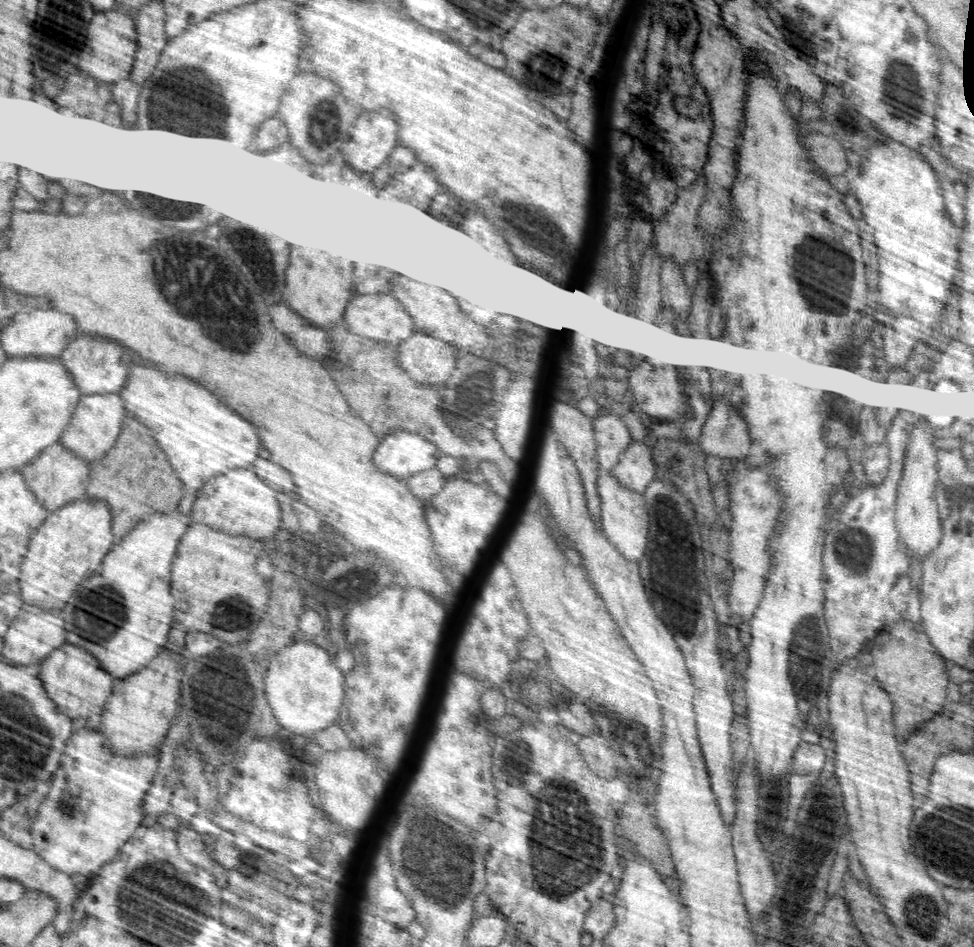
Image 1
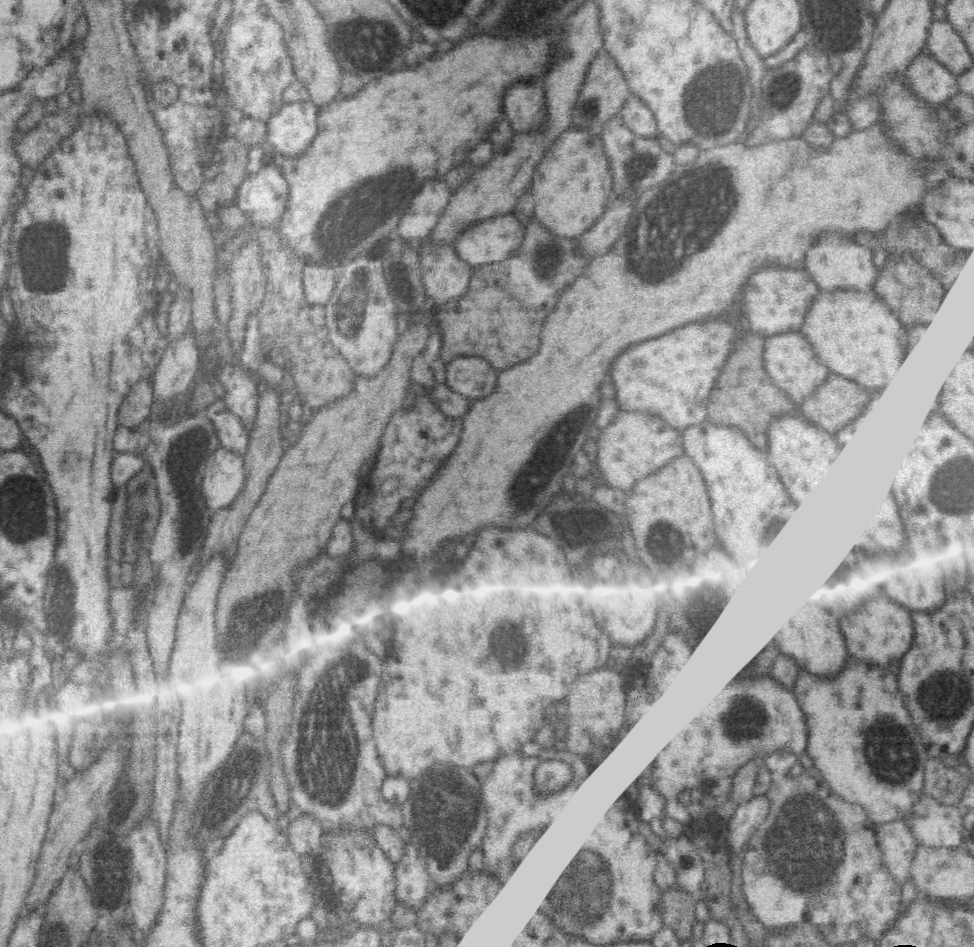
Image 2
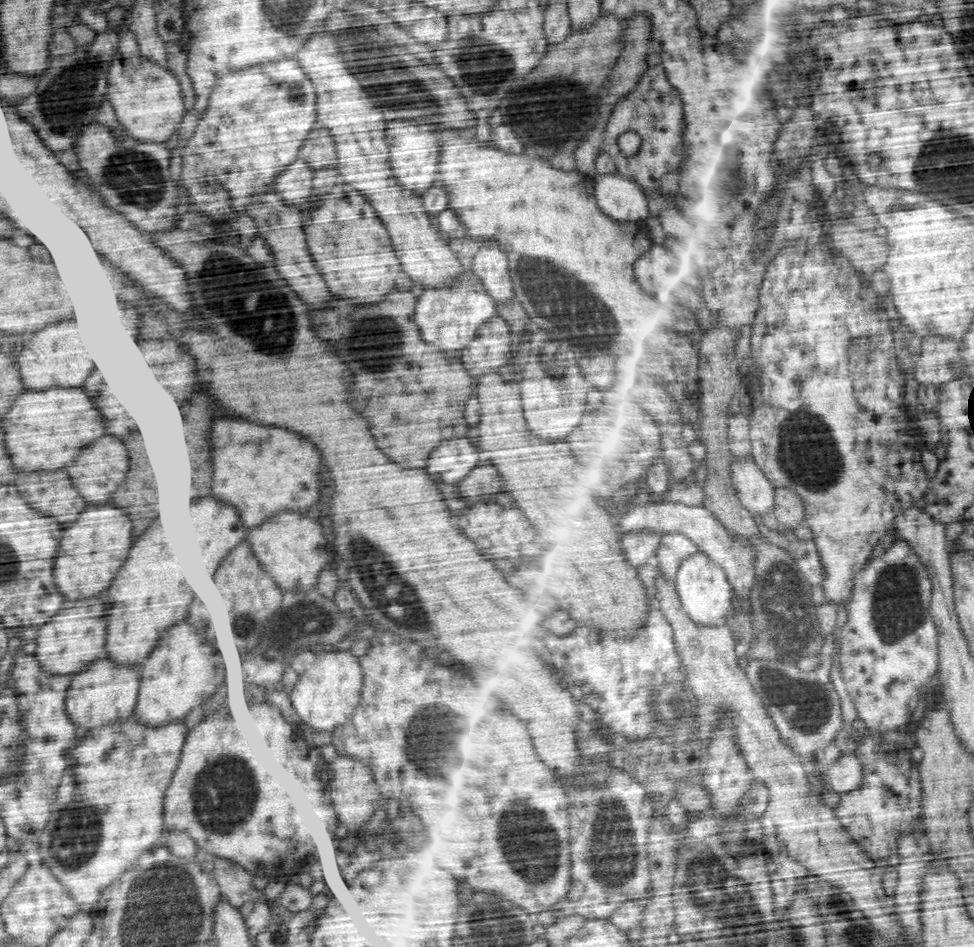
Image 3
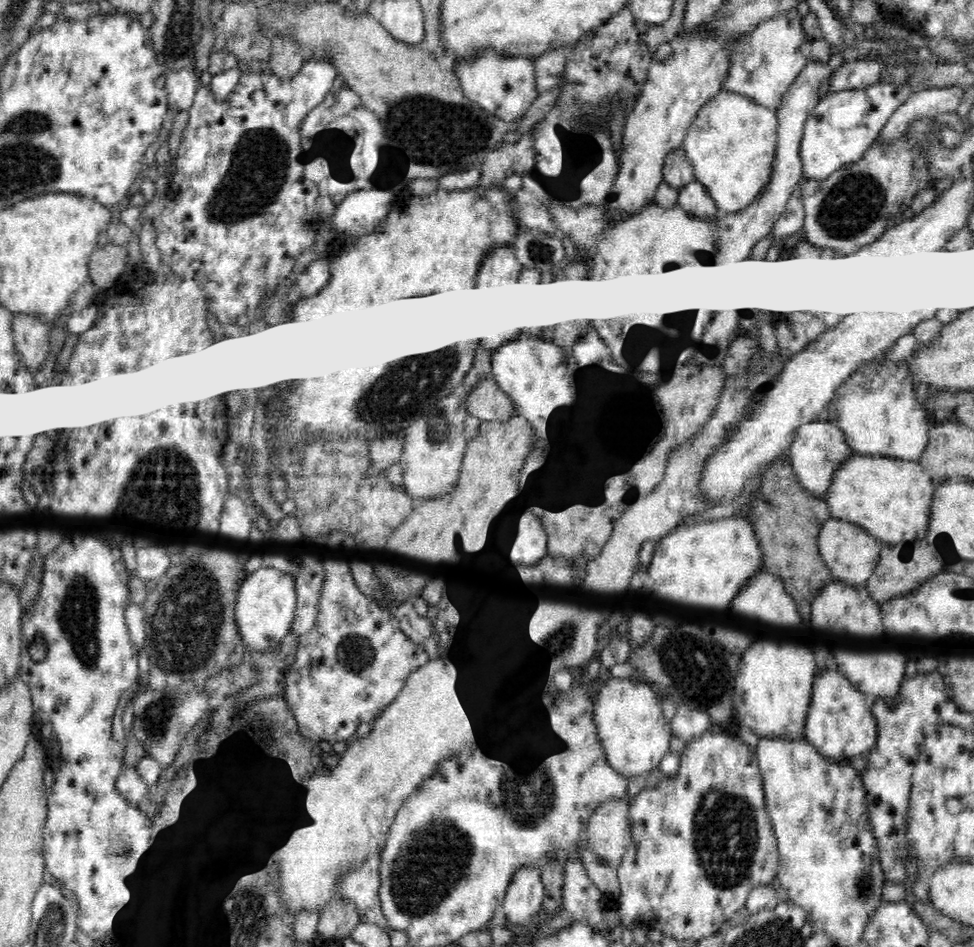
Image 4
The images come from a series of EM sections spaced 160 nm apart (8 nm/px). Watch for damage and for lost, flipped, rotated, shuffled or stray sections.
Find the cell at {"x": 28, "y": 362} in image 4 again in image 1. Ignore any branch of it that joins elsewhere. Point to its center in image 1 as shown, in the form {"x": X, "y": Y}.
{"x": 901, "y": 335}

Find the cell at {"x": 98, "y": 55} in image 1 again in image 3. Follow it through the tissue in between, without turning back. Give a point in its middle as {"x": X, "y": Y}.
{"x": 146, "y": 99}

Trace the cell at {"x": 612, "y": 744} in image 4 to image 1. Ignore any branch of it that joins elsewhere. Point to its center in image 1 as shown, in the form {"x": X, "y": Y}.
{"x": 304, "y": 685}

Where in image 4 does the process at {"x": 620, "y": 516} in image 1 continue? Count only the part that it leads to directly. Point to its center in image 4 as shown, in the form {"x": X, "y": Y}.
{"x": 265, "y": 607}

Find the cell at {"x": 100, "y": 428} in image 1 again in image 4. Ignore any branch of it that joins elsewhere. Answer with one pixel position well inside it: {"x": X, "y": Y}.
{"x": 853, "y": 556}

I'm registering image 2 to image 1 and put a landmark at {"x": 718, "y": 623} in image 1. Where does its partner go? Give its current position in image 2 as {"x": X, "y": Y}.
{"x": 147, "y": 557}

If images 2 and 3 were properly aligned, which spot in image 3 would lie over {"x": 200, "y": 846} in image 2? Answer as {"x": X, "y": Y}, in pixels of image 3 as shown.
{"x": 748, "y": 940}

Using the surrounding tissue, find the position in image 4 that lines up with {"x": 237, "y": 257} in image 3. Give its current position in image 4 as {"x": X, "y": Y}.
{"x": 761, "y": 336}

